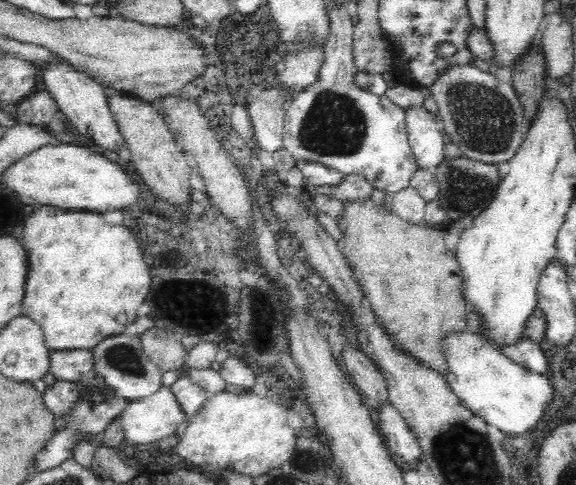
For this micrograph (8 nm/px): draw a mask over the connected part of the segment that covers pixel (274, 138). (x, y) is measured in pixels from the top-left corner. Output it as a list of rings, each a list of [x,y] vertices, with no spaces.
[[[265,89],[263,93],[252,93],[246,99],[255,139],[260,149],[269,153],[283,147],[286,110],[281,97],[283,92]]]

